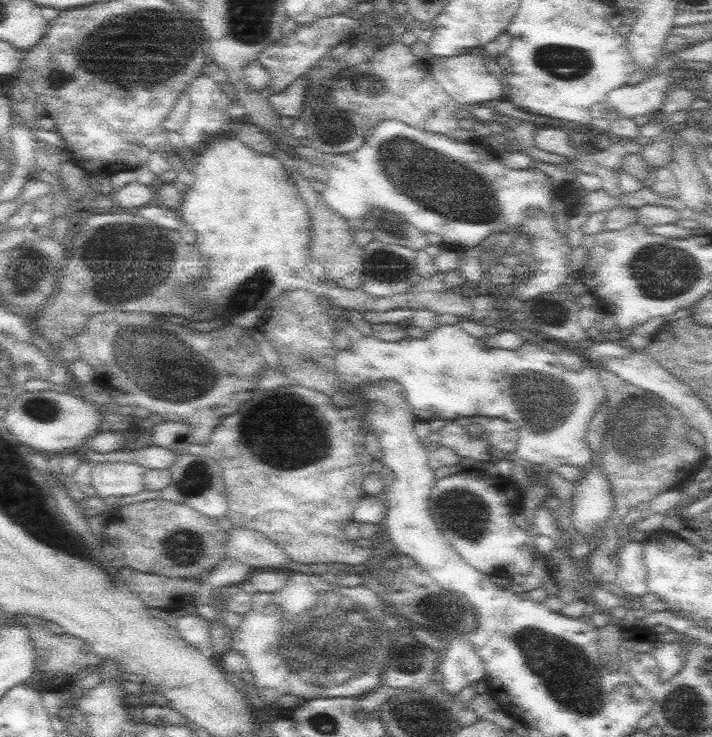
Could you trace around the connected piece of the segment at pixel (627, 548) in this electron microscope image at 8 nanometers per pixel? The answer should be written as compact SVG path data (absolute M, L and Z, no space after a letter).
M643 537L629 542L618 551L619 568L616 584L630 596L644 596L648 593L648 585Z

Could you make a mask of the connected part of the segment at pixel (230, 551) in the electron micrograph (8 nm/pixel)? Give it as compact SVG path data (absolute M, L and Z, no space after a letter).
M238 526L229 530L226 557L248 564L253 572L264 568L276 570L284 568L286 564L293 566L284 548L261 532Z

